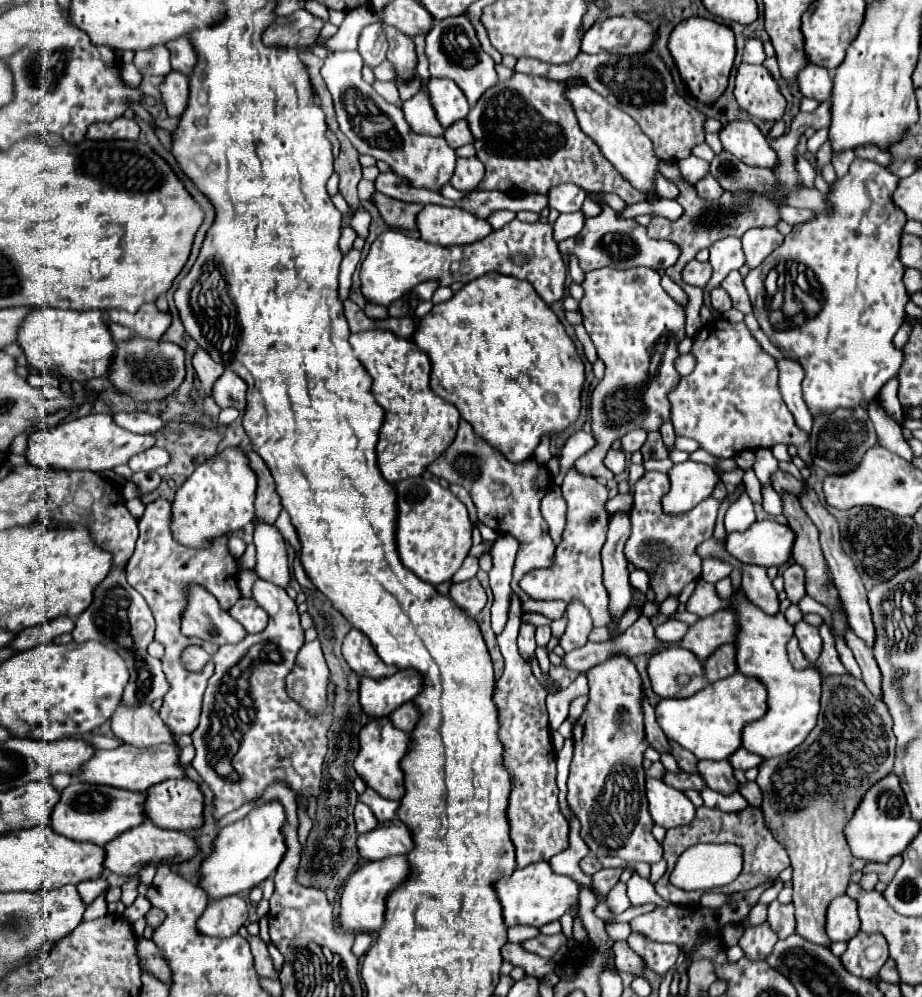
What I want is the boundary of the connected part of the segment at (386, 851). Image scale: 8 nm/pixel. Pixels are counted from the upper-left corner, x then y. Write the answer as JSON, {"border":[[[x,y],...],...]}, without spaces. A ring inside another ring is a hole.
{"border":[[[400,819],[380,823],[374,831],[358,837],[358,851],[366,861],[378,861],[390,855],[406,855],[412,849],[412,833]]]}

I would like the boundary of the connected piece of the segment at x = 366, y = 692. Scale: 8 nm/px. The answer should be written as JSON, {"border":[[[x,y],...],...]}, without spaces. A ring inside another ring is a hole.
{"border":[[[404,669],[384,679],[360,679],[360,703],[370,717],[390,715],[396,707],[412,701],[422,691],[422,673]]]}

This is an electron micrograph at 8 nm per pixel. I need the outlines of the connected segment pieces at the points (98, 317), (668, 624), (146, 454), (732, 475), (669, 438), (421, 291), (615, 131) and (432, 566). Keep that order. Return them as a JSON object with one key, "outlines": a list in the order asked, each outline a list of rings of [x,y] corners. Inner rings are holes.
{"outlines":[[[[32,309],[22,321],[16,343],[22,347],[26,361],[34,371],[58,373],[60,377],[74,379],[78,383],[104,377],[116,351],[116,341],[108,331],[102,311]]],[[[668,619],[660,627],[656,627],[656,637],[666,643],[678,643],[682,635],[686,635],[686,631],[688,631],[688,623],[680,619]]],[[[150,447],[150,449],[146,449],[146,451],[138,453],[138,455],[134,455],[134,457],[130,459],[128,467],[130,467],[134,473],[136,473],[136,471],[154,471],[154,469],[166,465],[168,461],[170,461],[170,457],[168,457],[168,453],[166,453],[164,449],[160,449],[160,447]]],[[[736,467],[734,471],[726,471],[726,473],[722,475],[722,483],[726,485],[728,493],[740,483],[740,479],[742,479],[742,469],[740,469],[740,467]]],[[[666,421],[666,423],[660,427],[660,433],[662,433],[662,439],[664,439],[666,449],[668,449],[668,453],[670,453],[670,451],[674,449],[674,439],[676,439],[674,429],[672,429],[672,423],[670,423],[670,421]]],[[[428,281],[419,284],[413,289],[413,293],[417,295],[419,300],[421,301],[428,301],[431,300],[434,289],[439,287],[439,283],[437,281]]],[[[568,85],[564,91],[566,99],[570,101],[570,105],[574,107],[576,119],[582,127],[582,131],[594,139],[594,143],[600,147],[602,155],[640,191],[646,191],[648,195],[654,195],[652,189],[652,181],[654,181],[654,173],[656,173],[656,165],[658,165],[658,157],[652,151],[652,143],[650,139],[642,133],[642,129],[638,127],[638,123],[626,115],[624,111],[616,109],[614,105],[610,105],[602,95],[598,95],[596,91],[592,91],[586,85]]],[[[422,477],[396,483],[396,493],[396,547],[400,561],[430,585],[450,581],[472,547],[472,523],[466,505],[450,489]]]]}

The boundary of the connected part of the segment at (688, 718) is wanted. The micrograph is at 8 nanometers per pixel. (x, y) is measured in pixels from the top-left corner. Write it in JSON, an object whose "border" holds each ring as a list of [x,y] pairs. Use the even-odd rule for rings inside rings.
{"border":[[[740,671],[710,683],[686,699],[662,699],[656,707],[656,719],[668,739],[692,751],[698,759],[728,759],[742,747],[742,729],[746,723],[758,721],[766,715],[766,685],[756,677],[746,677]]]}

